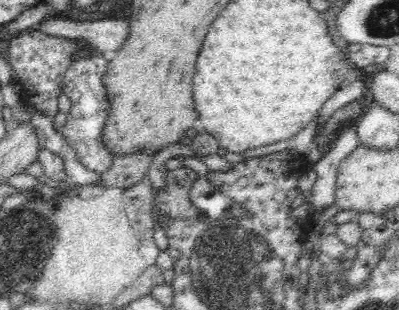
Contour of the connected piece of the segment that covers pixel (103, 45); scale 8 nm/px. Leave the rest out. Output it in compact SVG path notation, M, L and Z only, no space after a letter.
M60 16L48 17L38 28L48 36L82 38L98 50L98 53L102 53L109 62L116 58L118 50L128 40L131 30L126 18L108 18L92 22L87 16L82 21Z

